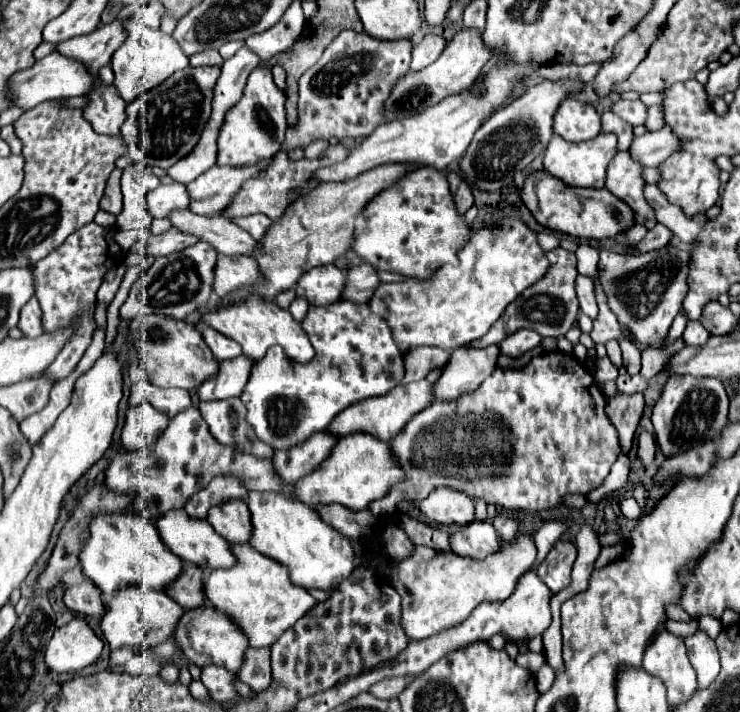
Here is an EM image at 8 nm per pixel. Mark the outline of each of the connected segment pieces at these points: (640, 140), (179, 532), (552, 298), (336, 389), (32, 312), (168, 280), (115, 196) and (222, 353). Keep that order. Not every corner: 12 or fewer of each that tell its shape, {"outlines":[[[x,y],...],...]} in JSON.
{"outlines":[[[670,128],[634,138],[630,154],[642,166],[658,166],[676,148]],[[170,510],[156,528],[184,562],[232,568],[230,544],[202,520]],[[546,252],[548,272],[466,348],[500,344],[528,328],[554,336],[574,322],[576,256]],[[310,306],[314,362],[278,346],[240,394],[274,450],[402,382],[386,322]],[[32,296],[20,310],[18,328],[28,338],[42,334],[42,310]],[[196,242],[154,260],[124,322],[190,318],[212,298],[216,250]],[[114,170],[106,180],[100,208],[112,214],[122,210],[120,174]],[[210,326],[202,338],[212,354],[224,362],[242,354],[238,342]]]}

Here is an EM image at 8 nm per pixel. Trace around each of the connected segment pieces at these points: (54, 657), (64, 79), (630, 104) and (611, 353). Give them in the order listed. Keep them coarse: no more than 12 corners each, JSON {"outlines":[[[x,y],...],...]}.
{"outlines":[[[82,620],[56,628],[44,662],[78,672],[98,660],[102,638]],[[48,54],[8,80],[6,100],[30,110],[80,96],[82,66]],[[618,100],[610,112],[632,126],[646,120],[646,106],[640,100]],[[618,340],[606,342],[608,358],[622,366],[622,352]]]}

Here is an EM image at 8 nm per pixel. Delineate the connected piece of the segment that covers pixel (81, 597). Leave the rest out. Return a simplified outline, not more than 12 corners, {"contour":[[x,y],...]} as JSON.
{"contour":[[90,580],[70,586],[64,602],[72,612],[102,616],[100,590]]}

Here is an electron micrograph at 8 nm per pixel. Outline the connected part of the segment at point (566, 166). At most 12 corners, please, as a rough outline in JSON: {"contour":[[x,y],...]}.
{"contour":[[554,134],[544,170],[568,186],[604,188],[614,134]]}

